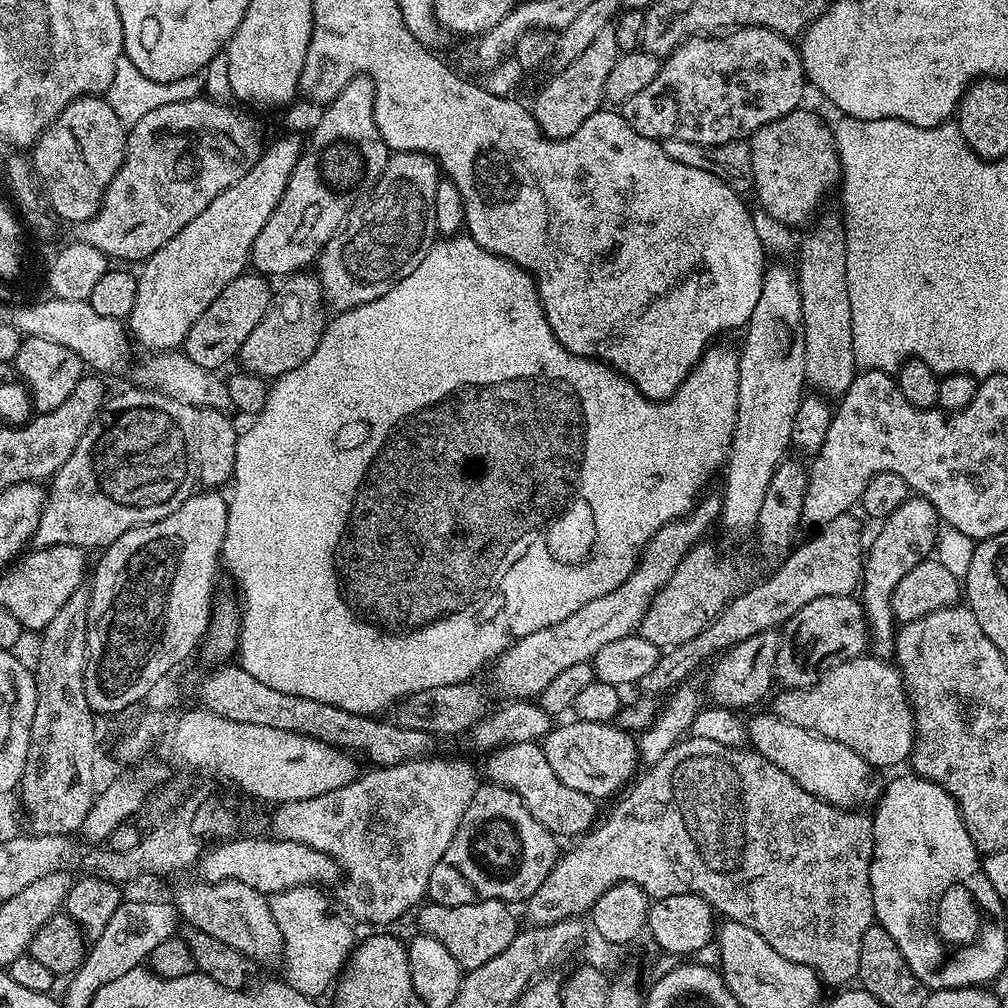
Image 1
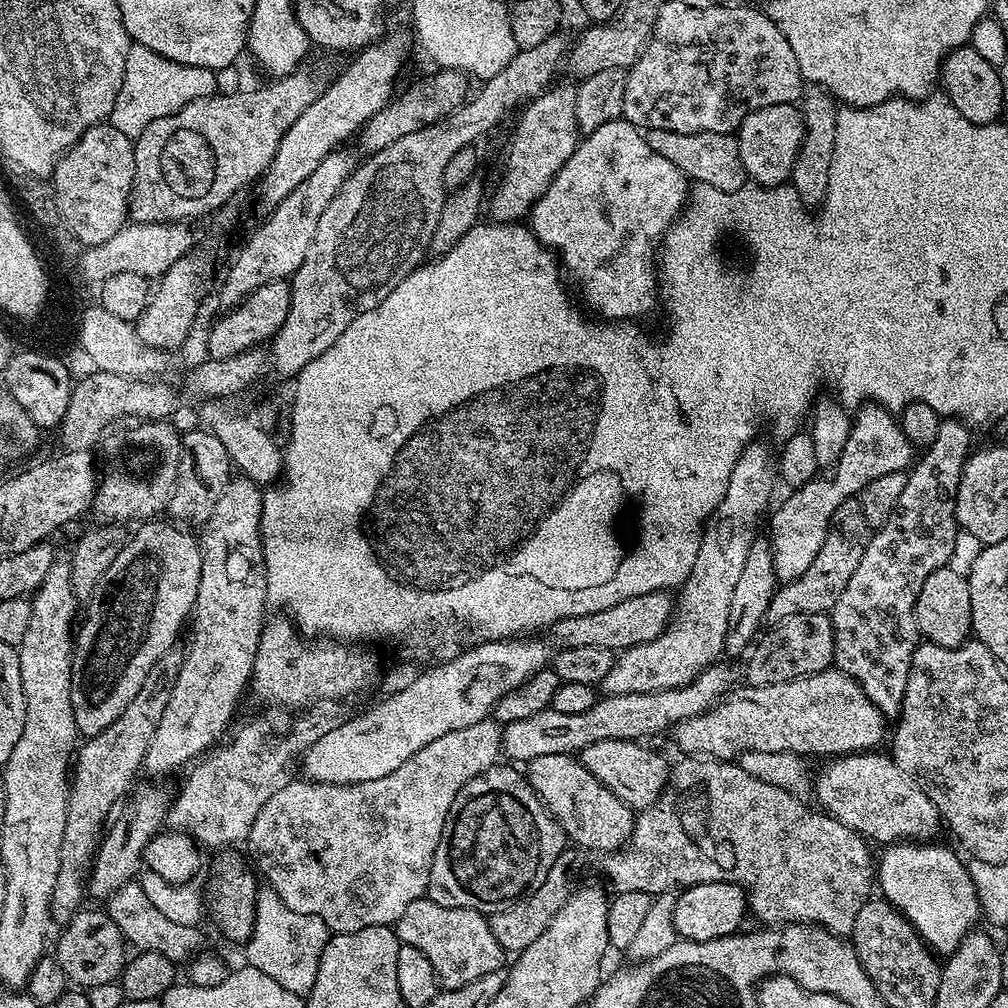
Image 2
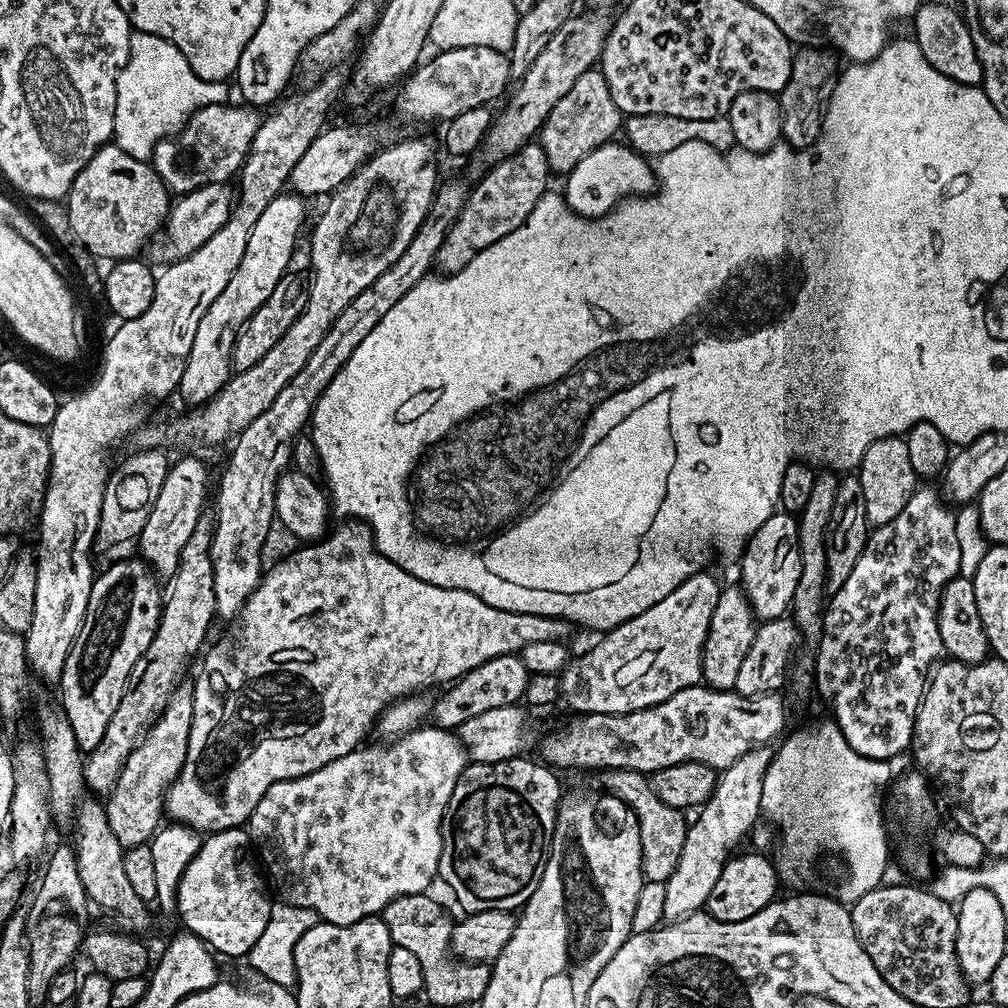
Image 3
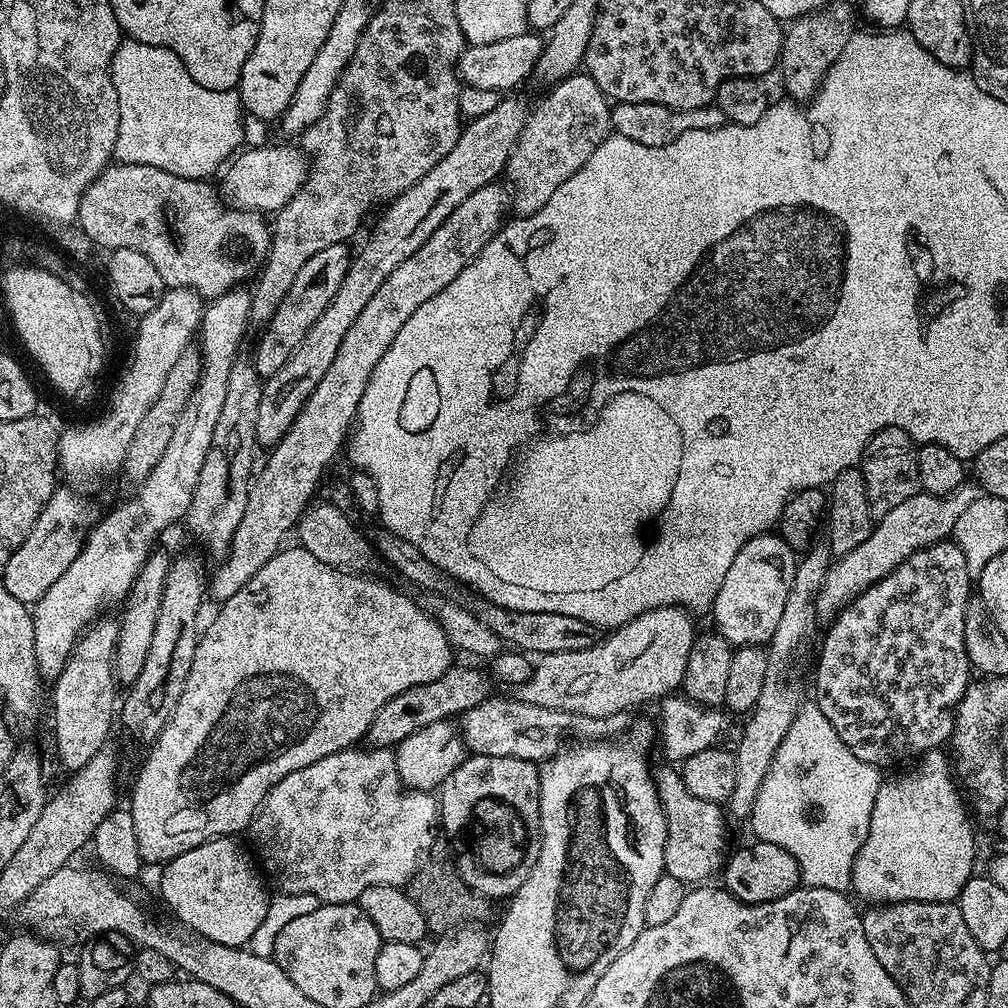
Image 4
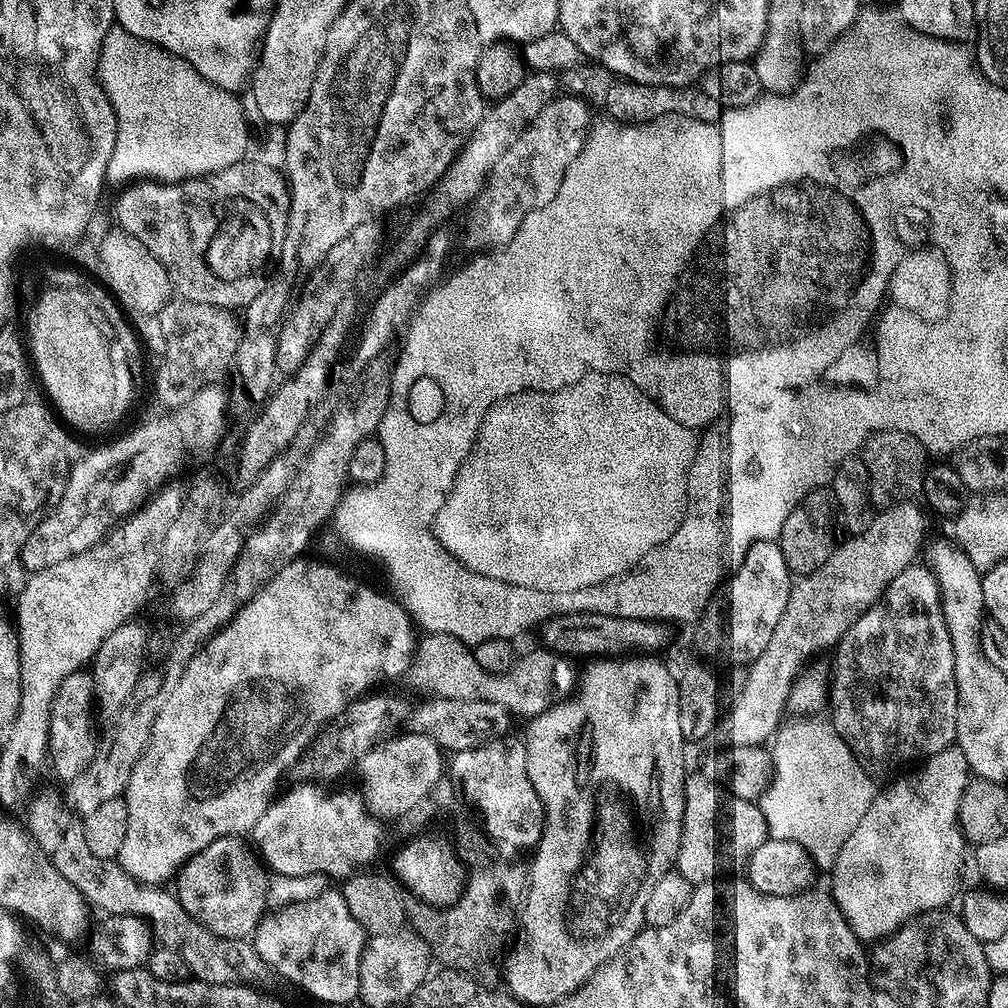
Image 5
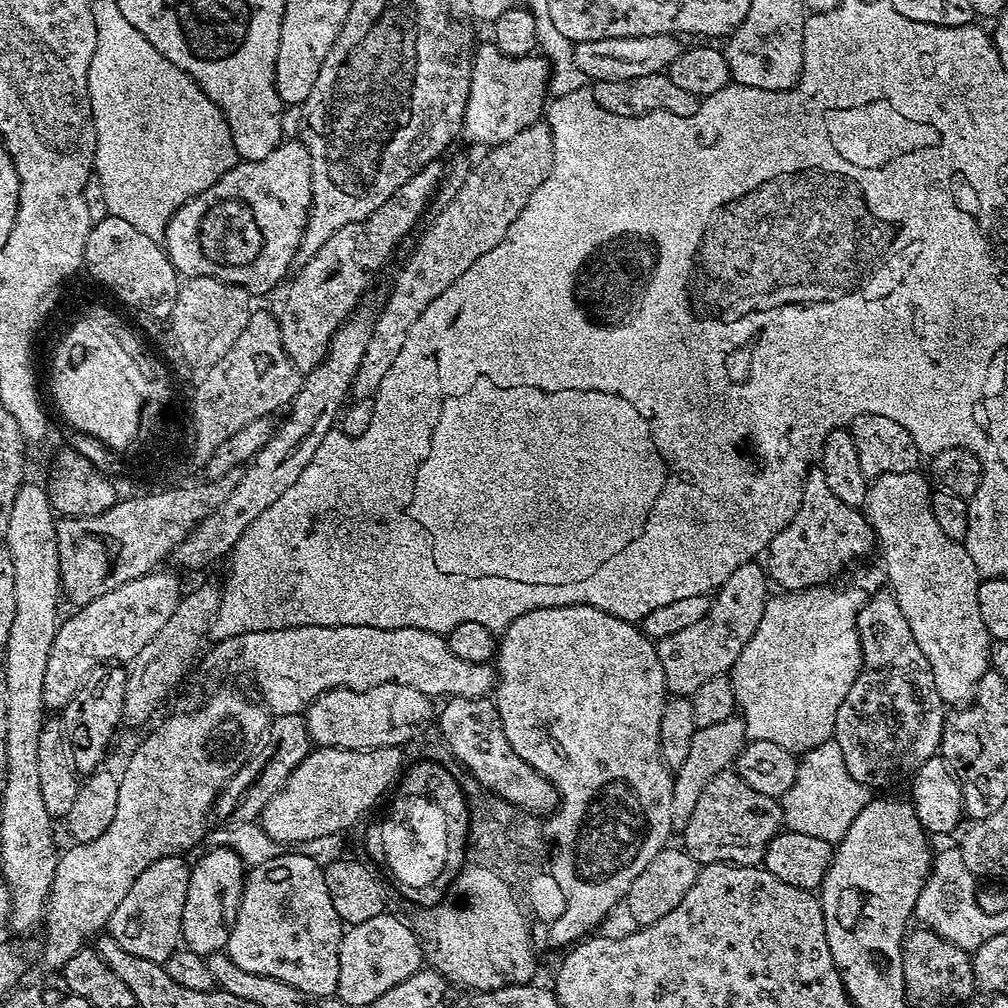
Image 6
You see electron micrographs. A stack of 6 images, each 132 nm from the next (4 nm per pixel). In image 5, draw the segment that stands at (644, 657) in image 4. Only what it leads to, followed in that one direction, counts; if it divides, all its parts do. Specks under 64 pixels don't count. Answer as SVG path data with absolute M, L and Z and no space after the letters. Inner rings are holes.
M434 632L425 635L417 643L416 651L413 652L411 663L408 665L406 671L406 679L408 678L409 682L418 691L425 692L425 697L428 698L494 702L498 706L502 706L513 717L524 716L523 718L531 718L542 714L550 706L550 701L553 699L553 697L551 698L552 695L556 695L556 698L567 697L574 686L574 672L572 676L572 668L568 665L571 663L565 657L555 652L547 650L539 651L528 652L525 656L523 653L523 655L512 663L510 670L506 670L502 674L490 674L486 670L482 670L482 666L478 666L478 662L474 658L472 648L469 645L462 643L461 640L453 636Z

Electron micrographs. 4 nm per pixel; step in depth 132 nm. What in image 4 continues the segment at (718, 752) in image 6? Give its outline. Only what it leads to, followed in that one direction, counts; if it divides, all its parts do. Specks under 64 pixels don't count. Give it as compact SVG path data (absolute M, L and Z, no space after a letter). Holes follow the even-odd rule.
M965 482L945 496L932 496L926 491L918 491L914 498L906 498L899 506L894 506L884 516L875 521L870 538L862 542L862 546L854 546L850 554L833 559L828 567L826 578L822 582L822 590L816 599L816 615L821 621L828 622L841 612L856 596L861 596L870 586L874 586L886 574L890 574L910 554L922 550L931 544L949 539L958 526L958 518L962 514L973 511L976 499L982 493L975 483Z

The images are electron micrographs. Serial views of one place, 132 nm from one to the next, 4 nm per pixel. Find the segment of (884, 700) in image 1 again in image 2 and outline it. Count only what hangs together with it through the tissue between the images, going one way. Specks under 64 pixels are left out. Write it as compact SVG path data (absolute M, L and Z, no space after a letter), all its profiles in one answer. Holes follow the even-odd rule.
M833 666L824 672L794 678L790 682L778 682L774 686L737 686L702 714L686 718L676 725L674 734L681 753L712 756L716 760L735 761L746 752L794 752L801 758L835 758L853 752L879 749L879 744L886 740L884 724L886 717L880 713L878 706L874 706L874 702L870 702L860 683Z

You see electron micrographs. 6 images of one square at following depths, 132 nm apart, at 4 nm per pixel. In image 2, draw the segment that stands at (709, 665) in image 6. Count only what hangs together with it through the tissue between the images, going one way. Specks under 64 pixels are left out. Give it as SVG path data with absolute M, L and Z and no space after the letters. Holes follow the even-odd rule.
M871 402L857 408L860 409L854 412L852 429L846 438L846 446L842 446L840 460L837 464L832 465L830 474L828 474L832 476L826 477L825 480L817 478L806 482L801 488L791 489L787 493L789 496L781 502L780 509L776 513L774 513L775 511L771 513L771 516L773 515L772 536L770 535L772 568L776 571L777 581L787 582L806 574L810 562L814 562L814 558L818 558L818 550L822 550L822 542L828 533L834 510L838 510L838 506L842 506L842 502L859 497L860 491L874 478L891 472L904 472L913 463L914 445L902 430L899 419L889 409Z

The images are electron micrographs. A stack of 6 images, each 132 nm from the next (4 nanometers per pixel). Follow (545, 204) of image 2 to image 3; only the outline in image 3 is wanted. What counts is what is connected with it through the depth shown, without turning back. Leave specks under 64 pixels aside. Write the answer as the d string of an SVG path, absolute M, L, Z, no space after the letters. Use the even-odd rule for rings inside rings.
M609 142L590 150L574 170L567 173L568 180L562 187L567 204L579 216L604 216L611 212L621 200L630 196L649 195L657 187L653 165L640 153L628 147L627 143Z

